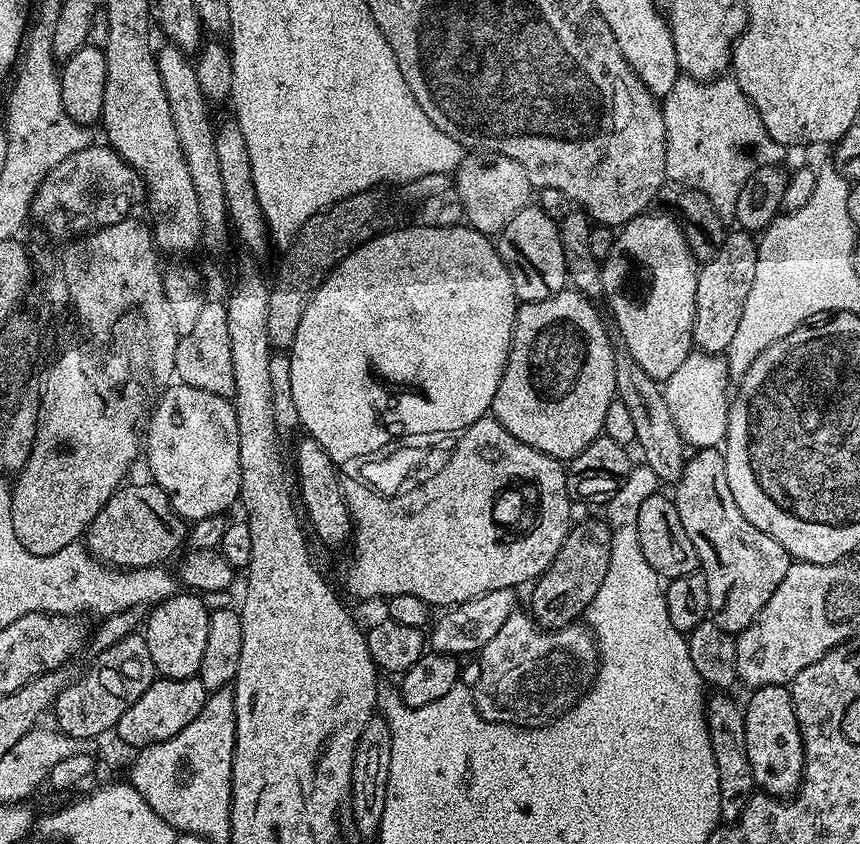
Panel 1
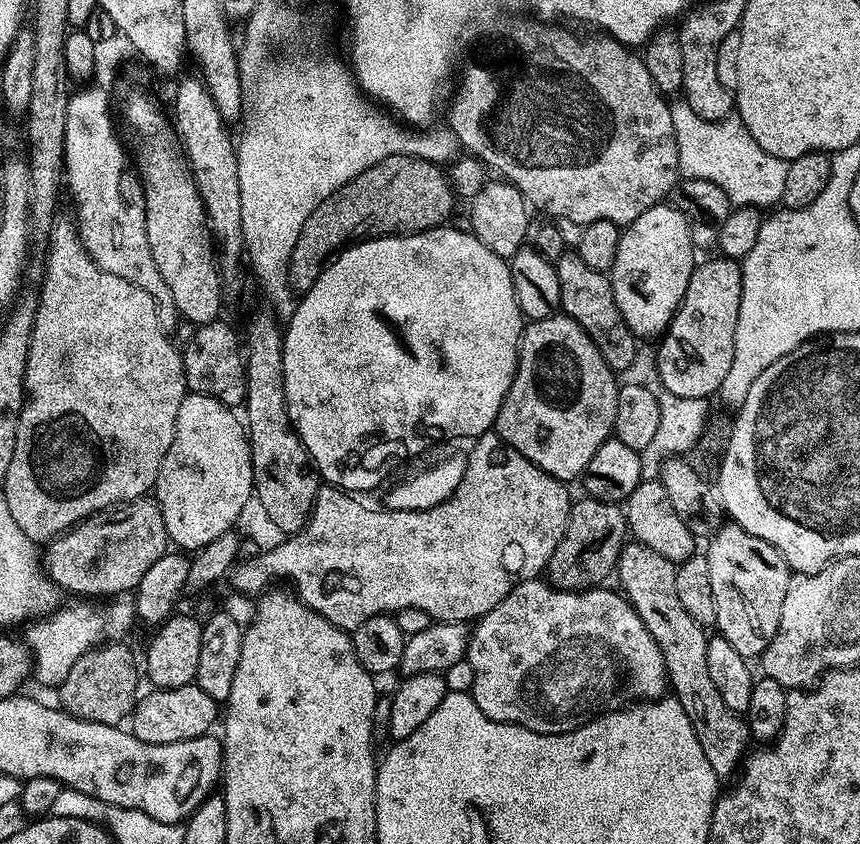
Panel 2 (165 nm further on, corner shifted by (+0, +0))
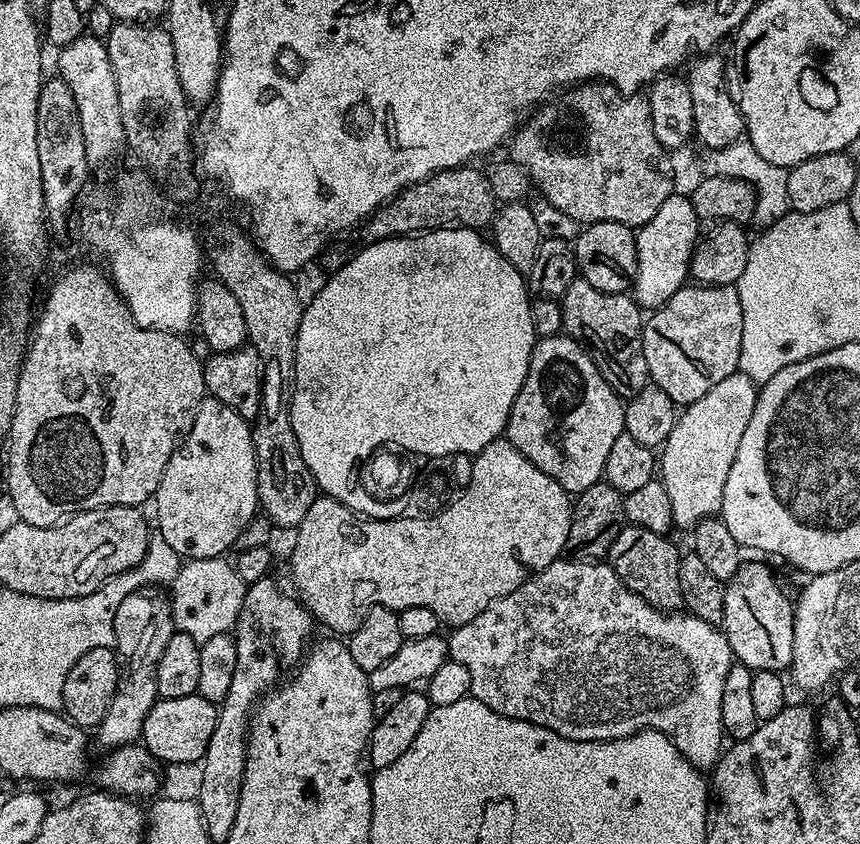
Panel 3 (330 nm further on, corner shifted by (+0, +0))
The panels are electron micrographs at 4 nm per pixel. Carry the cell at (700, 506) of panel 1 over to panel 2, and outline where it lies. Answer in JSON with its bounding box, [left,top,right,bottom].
[706,522,790,658]

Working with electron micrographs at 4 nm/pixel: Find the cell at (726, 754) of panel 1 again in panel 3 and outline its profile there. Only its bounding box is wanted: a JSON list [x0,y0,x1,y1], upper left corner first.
[607,524,684,614]

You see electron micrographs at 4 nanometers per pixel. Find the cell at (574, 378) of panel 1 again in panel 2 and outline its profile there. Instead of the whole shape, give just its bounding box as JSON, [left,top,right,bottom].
[494,314,619,482]

